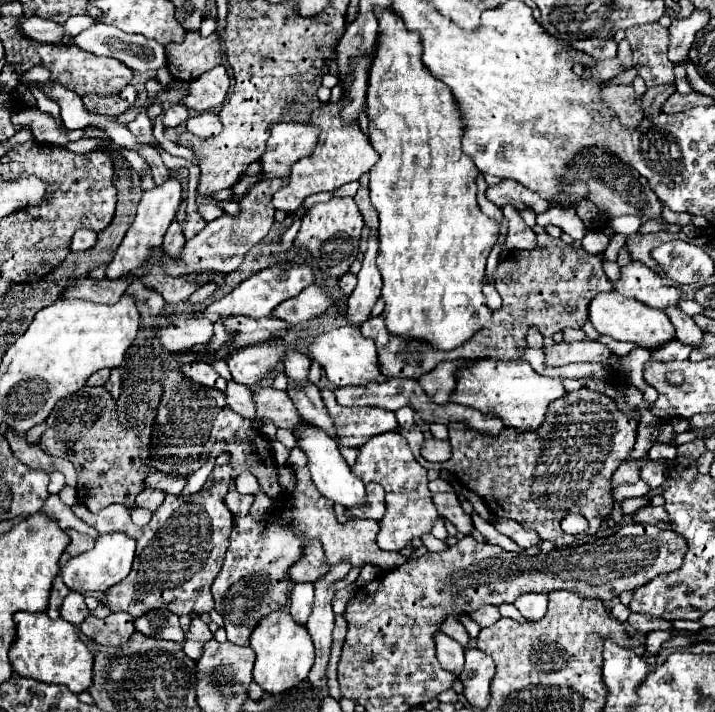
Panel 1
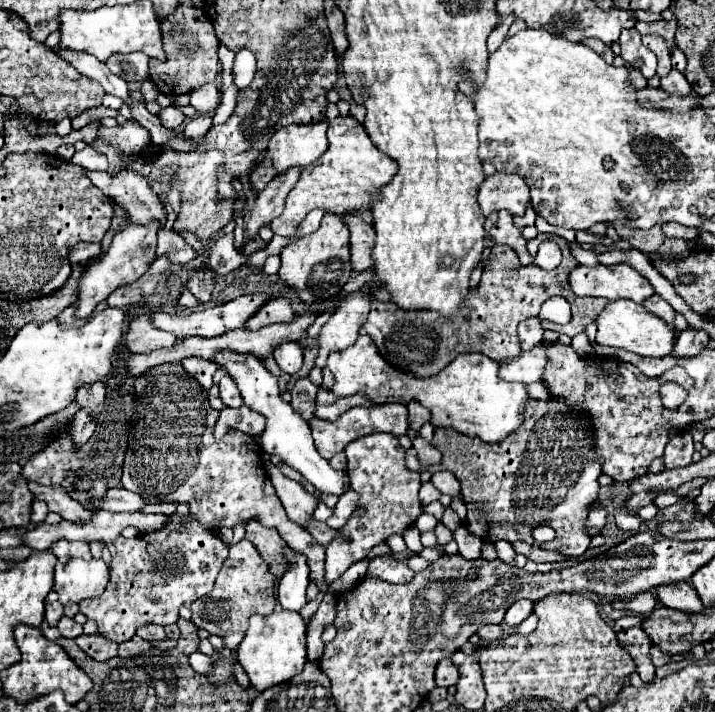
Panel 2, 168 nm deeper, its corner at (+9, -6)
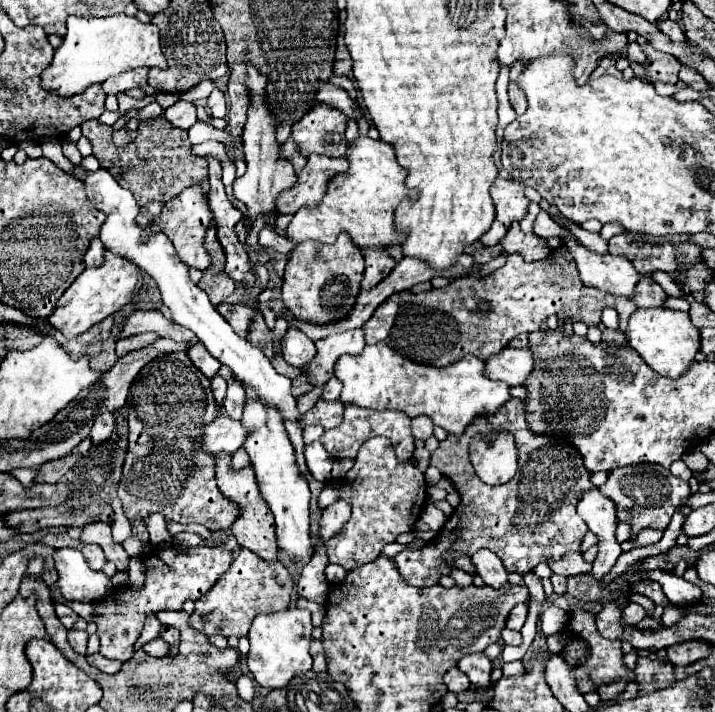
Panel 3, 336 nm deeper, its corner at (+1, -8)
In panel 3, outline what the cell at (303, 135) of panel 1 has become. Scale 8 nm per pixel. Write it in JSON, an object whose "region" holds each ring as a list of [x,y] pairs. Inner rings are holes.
{"region":[[[318,103],[310,113],[306,113],[306,117],[294,123],[292,137],[304,155],[322,153],[328,157],[340,157],[346,153],[346,123],[348,117],[342,111]]]}

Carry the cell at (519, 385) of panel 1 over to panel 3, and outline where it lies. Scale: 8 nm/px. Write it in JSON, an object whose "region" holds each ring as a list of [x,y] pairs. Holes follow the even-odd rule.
{"region":[[[374,343],[360,355],[342,355],[334,365],[334,375],[342,381],[342,403],[354,403],[368,409],[398,409],[408,417],[428,415],[434,425],[448,433],[462,433],[478,415],[492,417],[494,411],[510,399],[508,385],[484,377],[484,361],[466,355],[448,367],[418,365],[394,349]]]}

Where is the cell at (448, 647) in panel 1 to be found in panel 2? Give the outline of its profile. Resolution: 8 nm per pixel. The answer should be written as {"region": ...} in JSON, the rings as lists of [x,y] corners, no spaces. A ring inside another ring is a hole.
{"region":[[[442,659],[438,665],[436,665],[436,683],[442,685],[442,687],[450,687],[450,685],[456,685],[458,681],[458,669],[454,667],[454,663],[450,659]]]}

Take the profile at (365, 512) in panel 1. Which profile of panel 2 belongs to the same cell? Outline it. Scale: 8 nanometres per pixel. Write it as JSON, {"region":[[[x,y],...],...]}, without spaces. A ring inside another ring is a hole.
{"region":[[[352,489],[346,491],[346,495],[342,495],[334,507],[334,515],[326,521],[330,527],[334,529],[342,529],[346,525],[346,521],[358,511],[358,493],[354,493]]]}

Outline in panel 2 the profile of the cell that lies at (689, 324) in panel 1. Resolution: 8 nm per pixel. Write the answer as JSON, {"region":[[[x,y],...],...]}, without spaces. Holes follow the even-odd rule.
{"region":[[[652,295],[646,303],[642,303],[650,313],[654,313],[656,317],[660,317],[662,321],[666,321],[670,327],[674,327],[674,317],[676,317],[676,311],[660,297],[660,295]]]}

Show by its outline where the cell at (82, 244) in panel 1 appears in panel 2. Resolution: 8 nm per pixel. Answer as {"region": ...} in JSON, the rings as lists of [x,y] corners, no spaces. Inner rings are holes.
{"region":[[[80,242],[72,247],[68,259],[70,259],[72,265],[74,265],[74,263],[84,263],[84,261],[88,261],[88,259],[92,259],[92,257],[99,255],[100,252],[100,243]]]}

